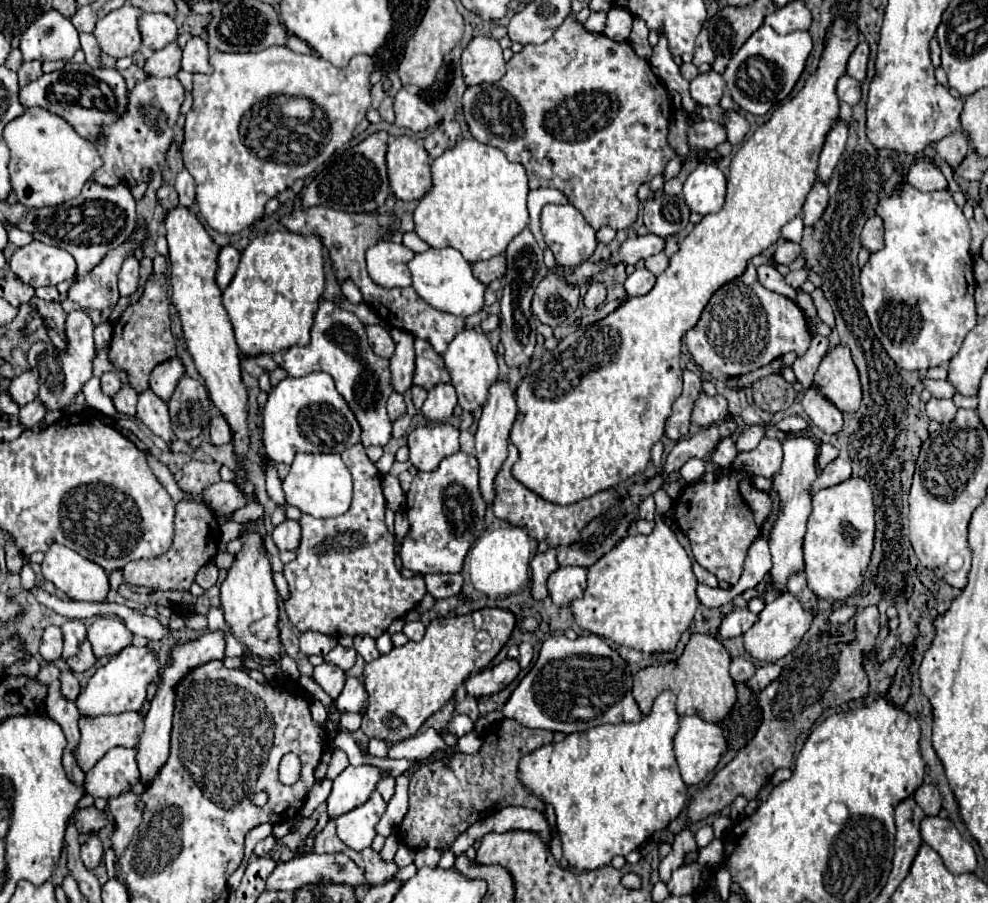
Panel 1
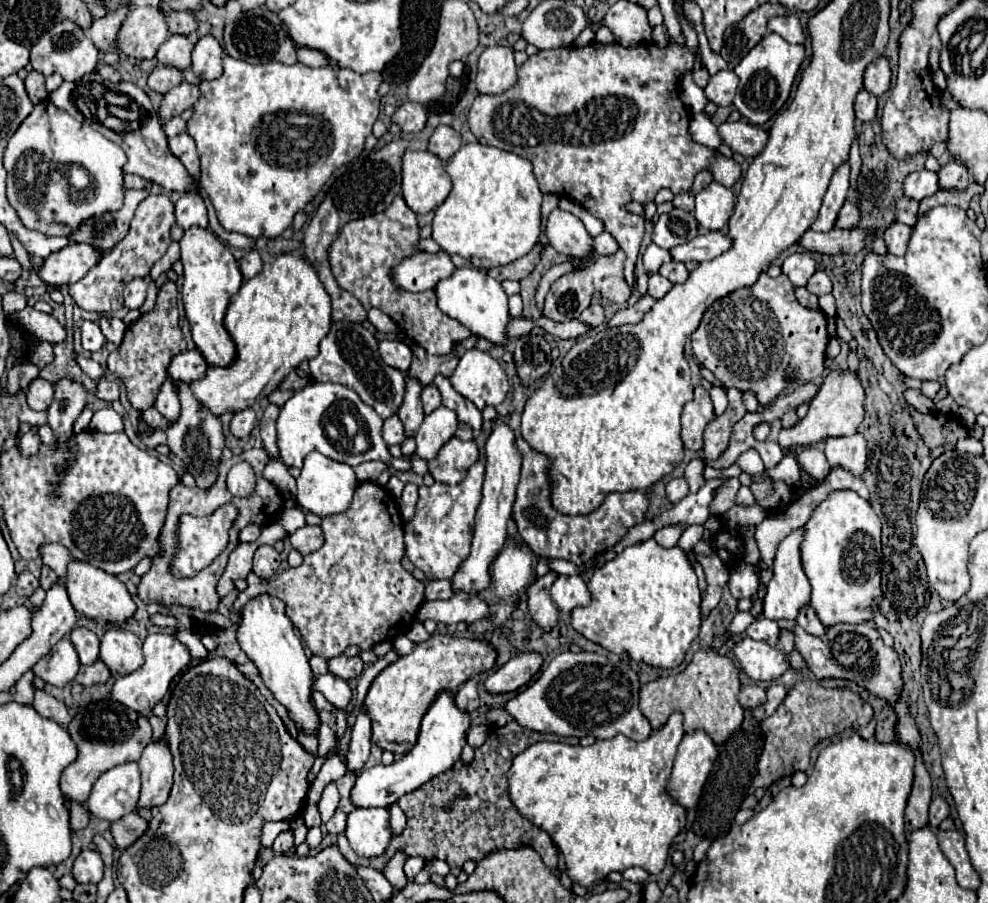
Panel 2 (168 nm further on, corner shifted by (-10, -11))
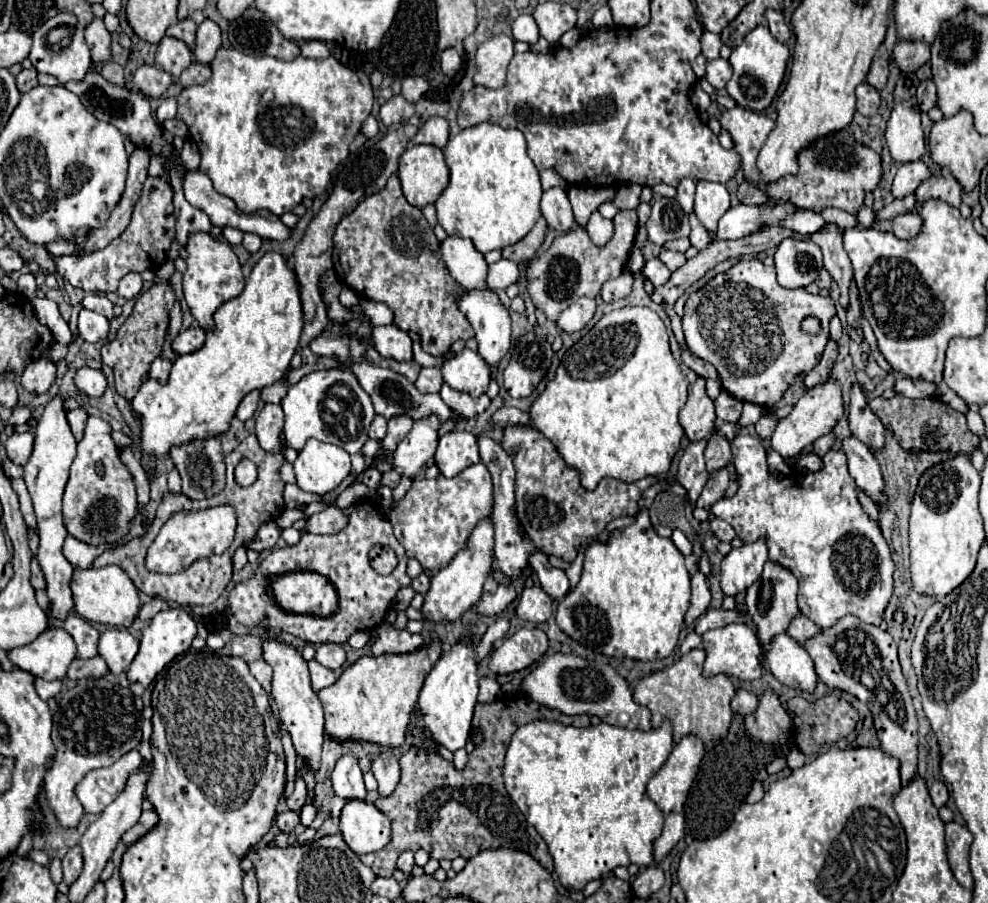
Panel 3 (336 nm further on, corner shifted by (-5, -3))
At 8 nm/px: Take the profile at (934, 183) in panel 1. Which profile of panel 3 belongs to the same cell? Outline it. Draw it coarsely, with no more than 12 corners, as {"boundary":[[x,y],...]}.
{"boundary":[[921,160],[901,164],[893,196],[905,198],[931,176]]}

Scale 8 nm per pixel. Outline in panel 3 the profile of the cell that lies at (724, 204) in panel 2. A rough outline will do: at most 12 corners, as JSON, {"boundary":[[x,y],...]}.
{"boundary":[[697,182],[695,216],[715,234],[729,208],[719,182]]}

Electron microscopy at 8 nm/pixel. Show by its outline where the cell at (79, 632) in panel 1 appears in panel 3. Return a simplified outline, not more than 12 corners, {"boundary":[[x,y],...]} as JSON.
{"boundary":[[71,612],[63,628],[79,658],[97,656],[99,630]]}

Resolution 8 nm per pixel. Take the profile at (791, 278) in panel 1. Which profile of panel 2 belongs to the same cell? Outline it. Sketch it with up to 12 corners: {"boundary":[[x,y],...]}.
{"boundary":[[816,270],[806,284],[810,294],[830,294],[832,284],[824,270]]}

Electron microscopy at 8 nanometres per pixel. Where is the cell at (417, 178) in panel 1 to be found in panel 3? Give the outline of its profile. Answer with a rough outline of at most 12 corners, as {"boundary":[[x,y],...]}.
{"boundary":[[409,146],[399,180],[409,204],[433,204],[449,182],[443,150]]}

